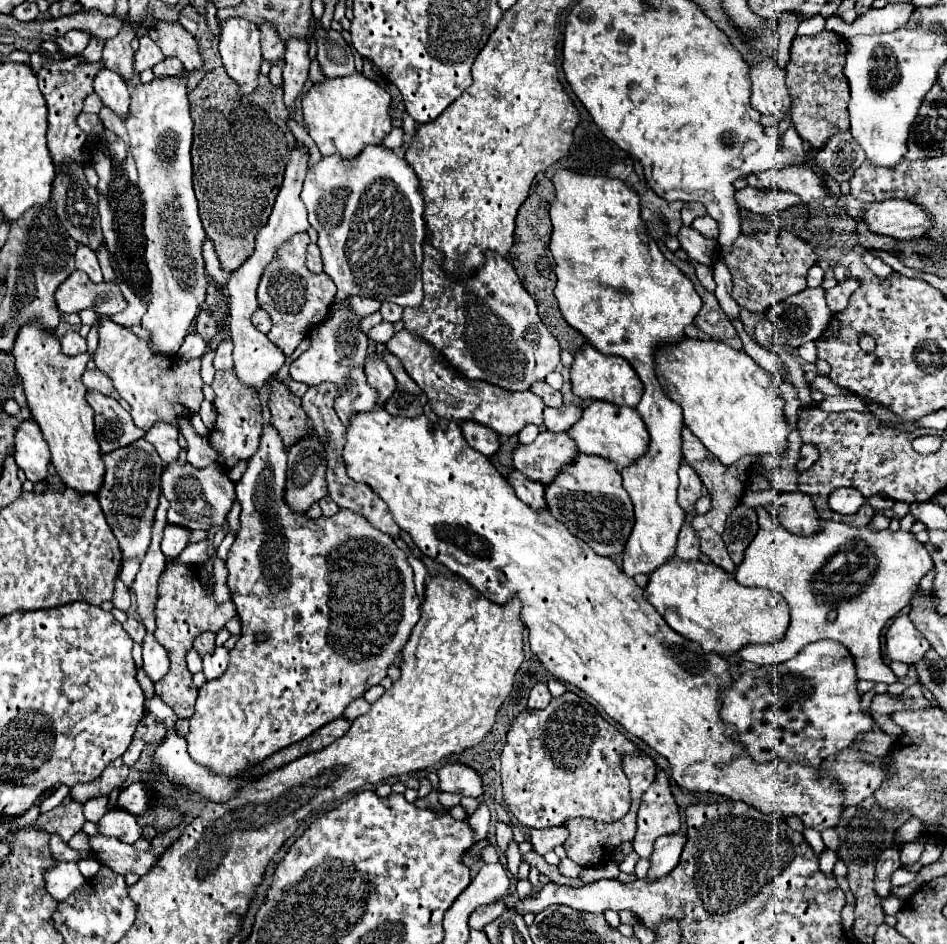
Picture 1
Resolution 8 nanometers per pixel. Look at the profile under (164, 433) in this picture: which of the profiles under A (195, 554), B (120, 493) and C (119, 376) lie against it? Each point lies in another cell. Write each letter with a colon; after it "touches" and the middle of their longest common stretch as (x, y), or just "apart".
A: apart
B: touches (155, 449)
C: touches (164, 422)

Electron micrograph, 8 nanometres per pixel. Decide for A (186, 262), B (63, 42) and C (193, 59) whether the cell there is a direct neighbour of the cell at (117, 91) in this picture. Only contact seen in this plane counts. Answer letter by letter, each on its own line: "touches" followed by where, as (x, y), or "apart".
A: touches (128, 107)
B: apart
C: apart

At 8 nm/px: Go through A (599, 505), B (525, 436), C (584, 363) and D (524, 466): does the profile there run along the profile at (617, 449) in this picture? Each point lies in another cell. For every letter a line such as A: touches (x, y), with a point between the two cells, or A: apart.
A: touches (602, 457)
B: apart
C: touches (611, 402)
D: touches (573, 440)

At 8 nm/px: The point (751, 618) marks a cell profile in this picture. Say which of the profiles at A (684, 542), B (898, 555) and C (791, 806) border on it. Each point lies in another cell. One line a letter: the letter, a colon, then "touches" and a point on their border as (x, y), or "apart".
A: touches (685, 560)
B: touches (773, 591)
C: touches (677, 631)

